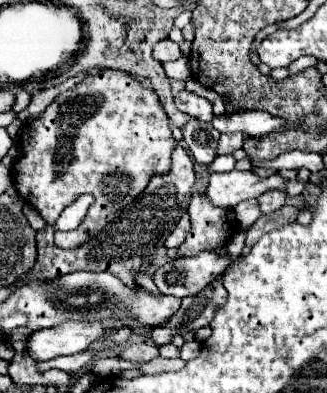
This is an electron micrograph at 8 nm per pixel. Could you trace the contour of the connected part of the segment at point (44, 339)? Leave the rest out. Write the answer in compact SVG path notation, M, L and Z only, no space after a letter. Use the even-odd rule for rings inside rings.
M65 321L51 329L39 329L29 337L27 351L35 361L49 361L61 355L75 355L105 337L101 323Z

